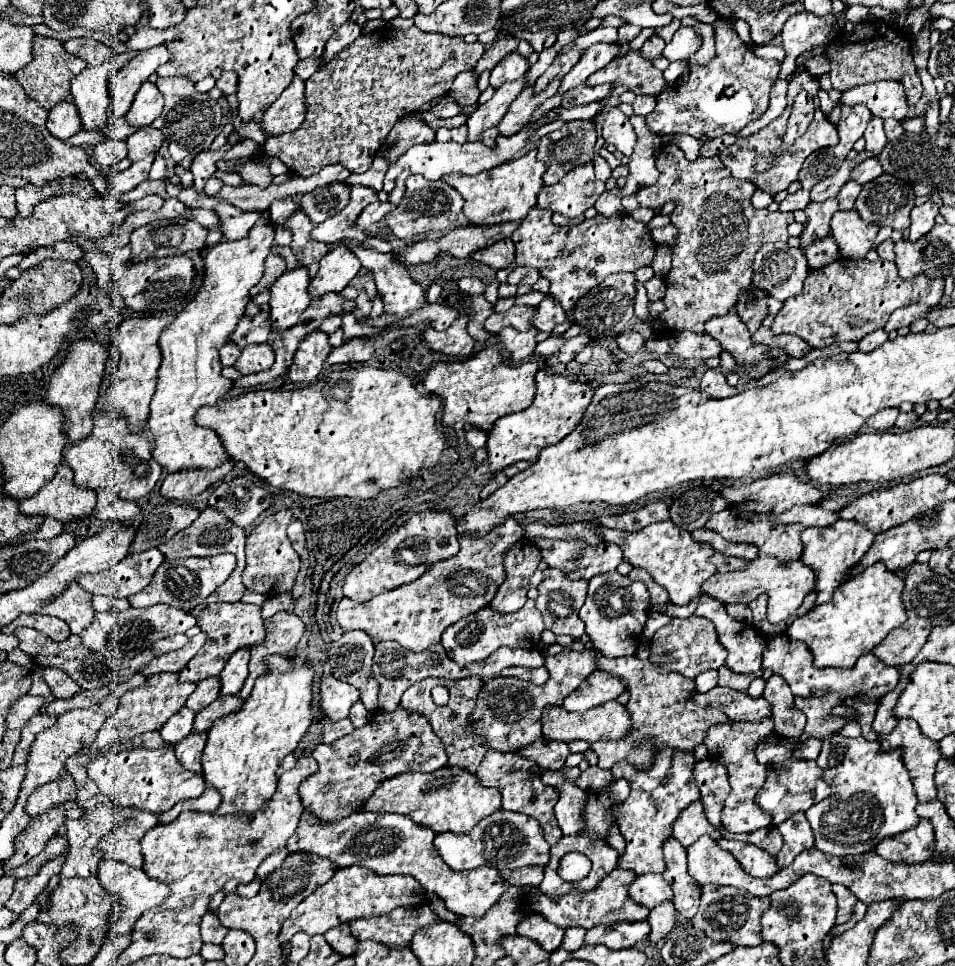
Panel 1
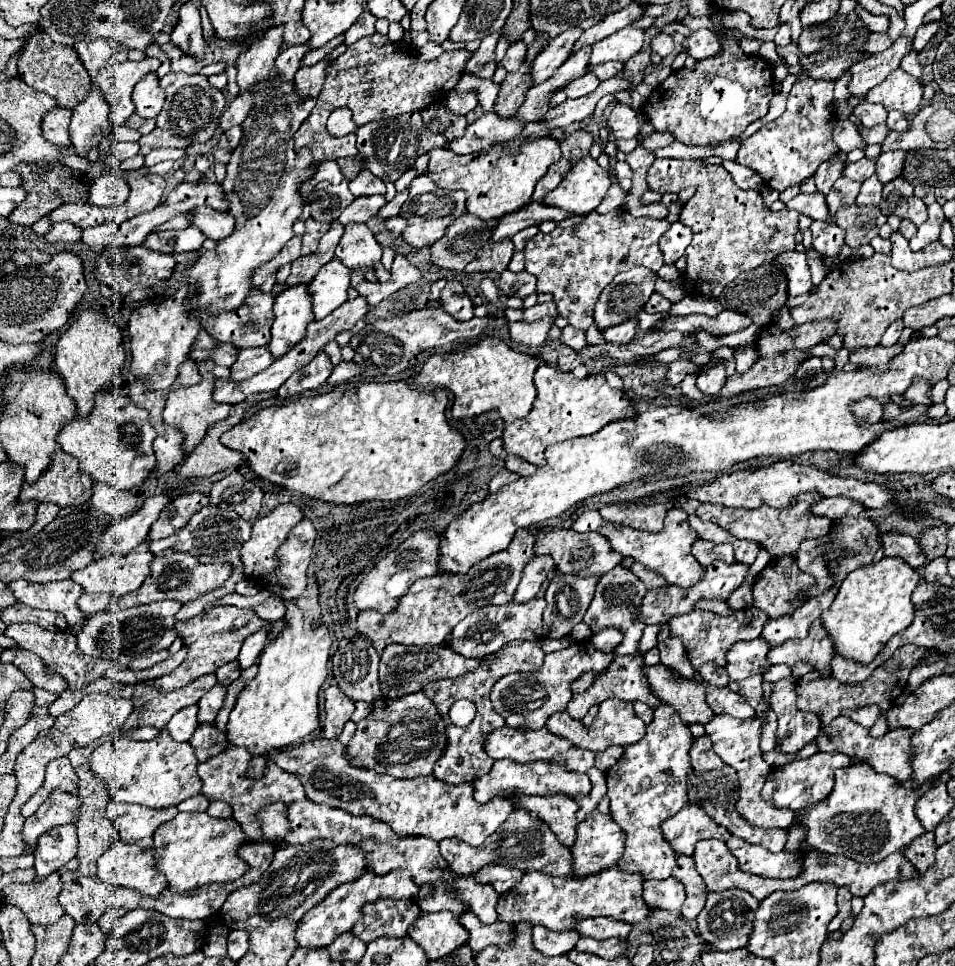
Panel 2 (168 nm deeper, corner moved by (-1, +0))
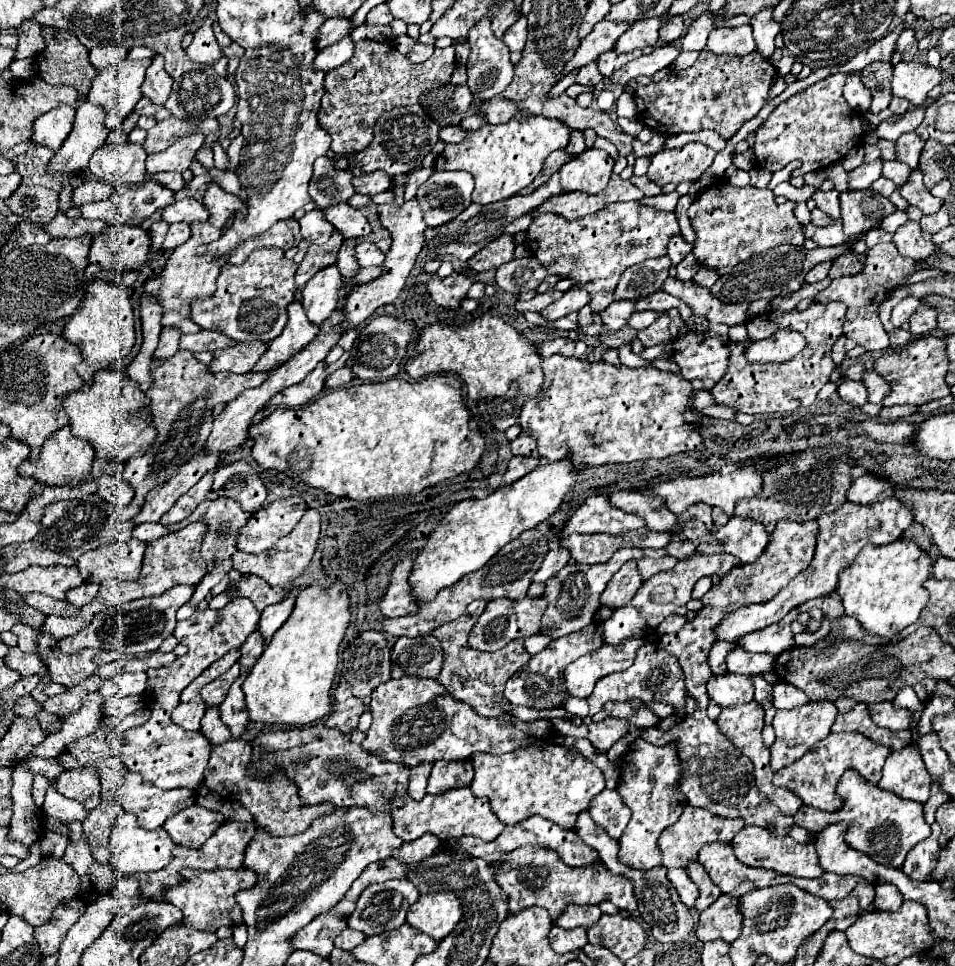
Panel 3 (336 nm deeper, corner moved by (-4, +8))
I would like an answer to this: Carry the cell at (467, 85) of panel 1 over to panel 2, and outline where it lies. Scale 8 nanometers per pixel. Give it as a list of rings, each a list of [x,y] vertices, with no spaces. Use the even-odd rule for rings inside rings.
[[[493,33],[493,35],[487,35],[479,49],[471,55],[471,59],[467,61],[465,65],[465,71],[469,75],[475,75],[475,77],[481,77],[481,79],[491,79],[495,69],[497,69],[497,63],[495,63],[495,45],[497,45],[497,39],[499,39],[499,33]]]

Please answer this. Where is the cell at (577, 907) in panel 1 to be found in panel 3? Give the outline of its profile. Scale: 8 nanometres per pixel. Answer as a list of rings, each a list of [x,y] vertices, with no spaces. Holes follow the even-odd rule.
[[[520,847],[506,855],[496,869],[496,881],[508,895],[510,913],[538,905],[548,911],[552,921],[556,921],[560,911],[564,911],[568,905],[600,905],[604,901],[614,903],[620,911],[636,911],[634,883],[628,877],[612,875],[612,871],[608,871],[602,861],[596,861],[588,867],[568,867],[554,851],[546,847]]]

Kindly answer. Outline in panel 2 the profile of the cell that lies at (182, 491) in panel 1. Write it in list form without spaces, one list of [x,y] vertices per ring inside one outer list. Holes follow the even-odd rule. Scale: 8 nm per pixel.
[[[263,391],[263,393],[255,393],[255,395],[249,395],[245,401],[237,403],[233,407],[233,413],[215,423],[213,427],[209,427],[205,439],[197,445],[197,449],[187,457],[187,461],[181,465],[179,469],[179,477],[183,479],[201,479],[205,475],[213,475],[213,473],[221,473],[229,467],[235,467],[239,465],[239,461],[243,459],[243,453],[239,451],[233,451],[233,449],[227,449],[221,445],[219,437],[229,431],[233,425],[241,423],[245,419],[245,413],[259,401],[263,399],[271,399],[275,397],[277,391]]]

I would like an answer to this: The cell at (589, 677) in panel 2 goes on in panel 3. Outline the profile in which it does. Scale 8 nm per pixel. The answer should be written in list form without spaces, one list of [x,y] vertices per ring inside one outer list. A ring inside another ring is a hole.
[[[632,637],[620,645],[602,645],[598,651],[576,659],[564,671],[568,693],[572,697],[588,697],[598,679],[628,669],[636,657],[636,649],[642,645],[642,637]]]

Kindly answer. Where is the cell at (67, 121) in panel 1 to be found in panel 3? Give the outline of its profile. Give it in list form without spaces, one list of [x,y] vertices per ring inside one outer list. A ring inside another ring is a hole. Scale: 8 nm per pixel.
[[[60,105],[34,121],[32,139],[44,147],[50,147],[52,151],[58,151],[72,129],[72,121],[74,121],[74,107]]]

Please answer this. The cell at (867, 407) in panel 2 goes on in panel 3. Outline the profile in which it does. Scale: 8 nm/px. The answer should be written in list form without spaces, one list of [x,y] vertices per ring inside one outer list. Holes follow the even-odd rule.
[[[842,379],[838,383],[838,395],[850,403],[850,405],[858,405],[862,407],[864,403],[868,403],[868,391],[864,387],[864,383],[860,381],[850,381],[850,379]]]

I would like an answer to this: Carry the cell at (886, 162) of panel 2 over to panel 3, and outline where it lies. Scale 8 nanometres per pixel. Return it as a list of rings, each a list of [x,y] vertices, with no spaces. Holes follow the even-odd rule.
[[[904,133],[896,141],[896,159],[900,163],[906,163],[910,169],[916,169],[922,147],[924,147],[924,141],[916,133]]]

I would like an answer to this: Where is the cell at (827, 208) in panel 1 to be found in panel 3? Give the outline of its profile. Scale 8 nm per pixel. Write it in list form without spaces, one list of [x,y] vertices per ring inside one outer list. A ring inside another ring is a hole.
[[[882,159],[864,163],[848,173],[848,189],[852,189],[852,191],[868,189],[880,177],[880,173],[882,173]]]

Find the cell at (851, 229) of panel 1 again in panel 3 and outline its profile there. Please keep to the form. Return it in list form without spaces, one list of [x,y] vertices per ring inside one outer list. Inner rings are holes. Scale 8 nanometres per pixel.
[[[872,189],[840,193],[840,209],[840,221],[848,237],[880,227],[882,219],[896,211],[896,207],[886,197]]]

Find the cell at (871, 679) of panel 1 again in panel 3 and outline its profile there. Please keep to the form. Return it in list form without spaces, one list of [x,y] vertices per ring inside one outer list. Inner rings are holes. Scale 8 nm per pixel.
[[[830,593],[828,597],[824,597],[824,599],[820,601],[820,609],[822,609],[822,613],[824,613],[824,617],[826,617],[828,621],[834,621],[834,619],[838,619],[838,617],[844,615],[844,609],[842,609],[842,605],[840,605],[840,599],[838,599],[834,593]]]

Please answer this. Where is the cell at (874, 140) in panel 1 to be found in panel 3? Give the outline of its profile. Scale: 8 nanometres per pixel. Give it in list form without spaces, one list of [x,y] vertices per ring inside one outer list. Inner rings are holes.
[[[848,75],[846,79],[846,85],[844,85],[844,99],[848,101],[848,105],[858,111],[858,113],[864,113],[870,109],[872,105],[872,95],[870,91],[862,85],[860,81],[860,75]]]

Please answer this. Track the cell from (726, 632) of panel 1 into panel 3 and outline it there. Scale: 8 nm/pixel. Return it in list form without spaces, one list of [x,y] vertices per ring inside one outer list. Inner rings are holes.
[[[740,645],[726,655],[728,673],[736,673],[736,675],[756,675],[764,671],[774,671],[774,663],[776,663],[776,655],[764,655],[764,653],[752,655],[744,651],[744,647]]]

